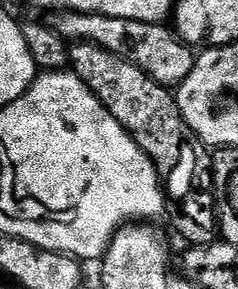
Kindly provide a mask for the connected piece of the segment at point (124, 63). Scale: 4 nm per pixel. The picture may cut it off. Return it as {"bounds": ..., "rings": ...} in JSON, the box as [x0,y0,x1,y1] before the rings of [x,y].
{"bounds":[68,44,213,198],"rings":[[[73,44],[68,50],[68,63],[71,72],[82,79],[82,83],[86,83],[88,90],[104,104],[104,109],[110,111],[110,115],[118,119],[118,123],[131,135],[134,143],[138,143],[138,147],[146,151],[154,167],[162,175],[166,175],[166,193],[169,198],[188,197],[195,181],[204,185],[213,180],[209,150],[186,123],[173,90],[150,79],[150,75],[146,75],[146,71],[142,71],[134,63],[97,45]]]}

